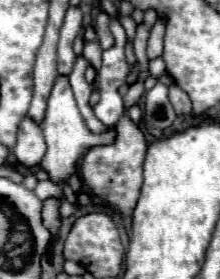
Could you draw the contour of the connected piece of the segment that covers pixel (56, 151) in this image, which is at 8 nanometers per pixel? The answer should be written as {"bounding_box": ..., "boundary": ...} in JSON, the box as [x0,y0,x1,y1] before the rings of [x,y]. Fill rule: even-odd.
{"bounding_box":[41,76,117,186],"boundary":[[[59,76],[55,86],[53,86],[53,92],[51,92],[49,102],[47,102],[47,114],[45,114],[45,120],[41,122],[41,130],[43,130],[43,136],[47,142],[47,154],[41,162],[41,168],[49,174],[49,180],[59,184],[59,186],[69,182],[69,178],[77,172],[77,164],[89,148],[99,146],[99,144],[113,144],[115,136],[117,136],[115,128],[109,128],[101,134],[93,134],[87,128],[87,124],[85,124],[85,120],[75,104],[67,76]]]}

